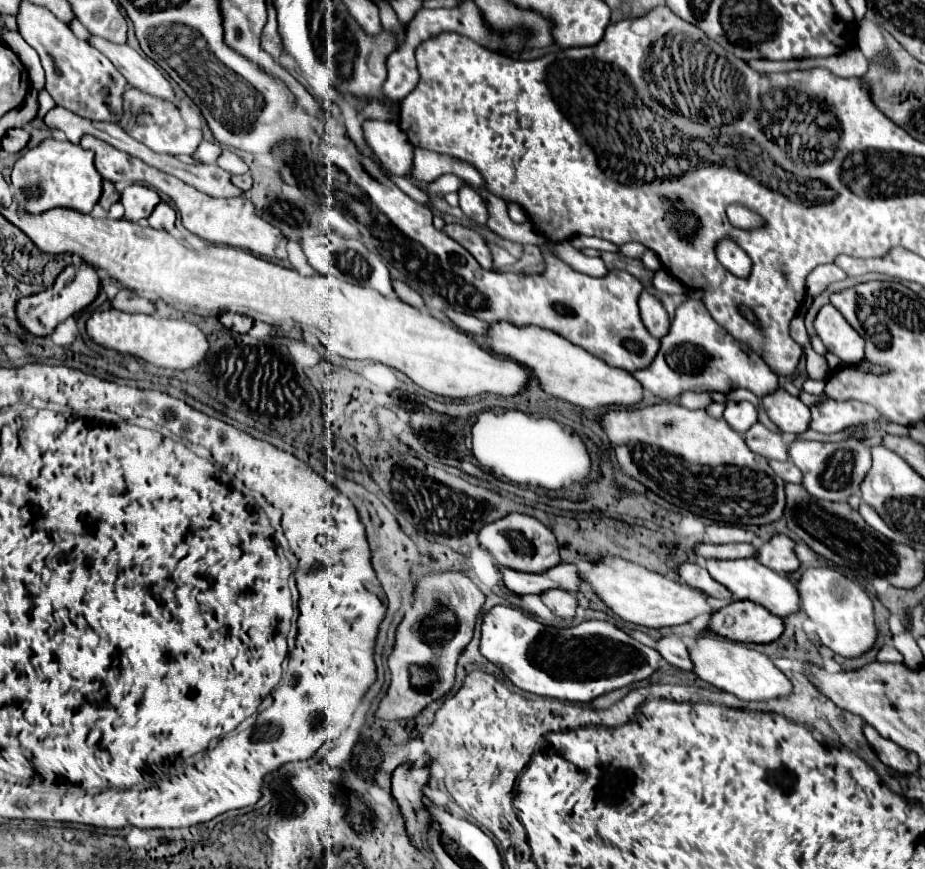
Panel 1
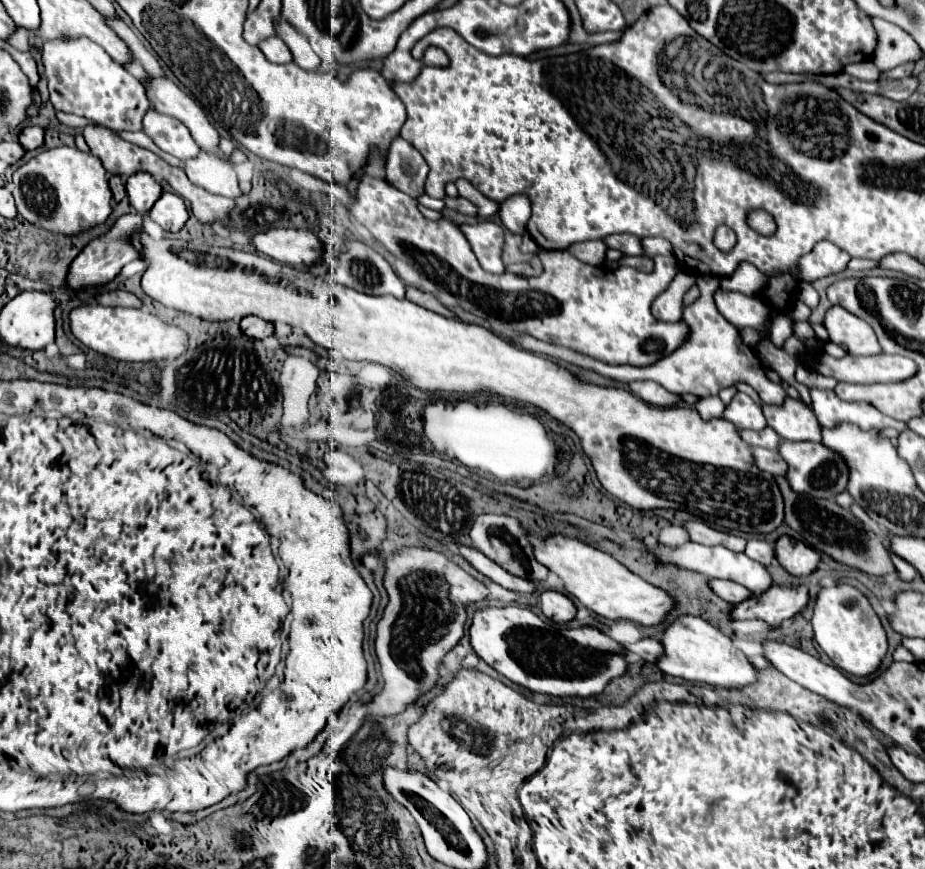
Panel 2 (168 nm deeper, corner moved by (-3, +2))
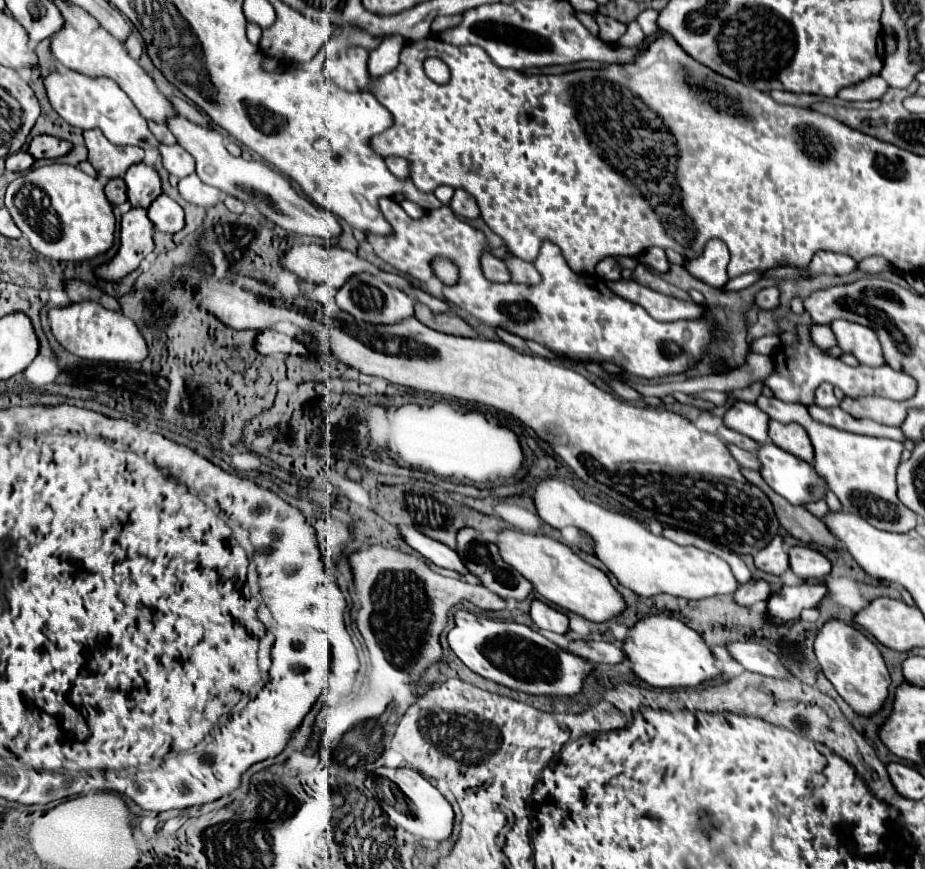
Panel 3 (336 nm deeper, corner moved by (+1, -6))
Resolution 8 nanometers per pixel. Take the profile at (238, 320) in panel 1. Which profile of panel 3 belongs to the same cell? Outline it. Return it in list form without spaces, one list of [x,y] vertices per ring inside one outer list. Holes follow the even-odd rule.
[[[262,331],[256,335],[254,341],[254,349],[262,355],[268,353],[284,353],[284,355],[308,355],[308,351],[304,349],[304,345],[300,345],[296,339],[278,333],[278,331]]]

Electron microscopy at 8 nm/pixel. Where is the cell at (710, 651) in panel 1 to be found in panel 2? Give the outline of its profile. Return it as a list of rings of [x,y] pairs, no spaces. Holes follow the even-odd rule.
[[[682,615],[674,619],[664,629],[660,643],[664,647],[664,653],[656,659],[656,667],[670,677],[680,677],[684,681],[706,683],[724,689],[744,687],[756,681],[756,669],[750,665],[744,653],[732,645],[730,637],[720,633],[714,625],[710,625],[702,617]]]

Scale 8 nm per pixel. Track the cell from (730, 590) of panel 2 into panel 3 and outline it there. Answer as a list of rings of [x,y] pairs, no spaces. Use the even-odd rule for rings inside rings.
[[[748,581],[746,585],[740,585],[740,589],[734,593],[734,601],[742,607],[750,607],[758,601],[766,601],[770,597],[770,585],[766,581]]]

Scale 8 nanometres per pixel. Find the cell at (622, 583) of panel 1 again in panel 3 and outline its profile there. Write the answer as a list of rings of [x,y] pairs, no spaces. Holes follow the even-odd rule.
[[[506,529],[500,533],[496,545],[500,549],[500,557],[510,567],[520,571],[542,597],[546,597],[550,603],[562,609],[582,615],[584,619],[594,623],[610,621],[628,609],[622,593],[614,589],[614,585],[610,583],[604,571],[582,561],[570,547],[566,547],[556,539],[542,537],[542,535],[526,535],[514,529]]]

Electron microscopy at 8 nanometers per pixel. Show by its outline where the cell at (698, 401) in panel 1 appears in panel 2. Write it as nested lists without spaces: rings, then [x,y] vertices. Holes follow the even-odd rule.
[[[632,381],[630,383],[630,391],[640,397],[642,401],[650,403],[650,405],[658,405],[658,407],[670,407],[680,403],[680,397],[666,391],[662,385],[654,383],[654,381]]]

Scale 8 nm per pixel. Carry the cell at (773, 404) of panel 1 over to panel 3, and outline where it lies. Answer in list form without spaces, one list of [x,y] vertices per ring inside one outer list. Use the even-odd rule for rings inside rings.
[[[770,421],[770,429],[768,435],[772,439],[774,445],[778,445],[780,449],[800,457],[802,461],[812,463],[814,459],[814,449],[812,449],[812,441],[806,435],[804,427],[798,423],[778,423],[778,421]]]

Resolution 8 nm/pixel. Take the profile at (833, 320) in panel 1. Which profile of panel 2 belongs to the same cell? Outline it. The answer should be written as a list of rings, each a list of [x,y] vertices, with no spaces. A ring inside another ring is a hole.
[[[830,307],[824,319],[824,325],[830,333],[830,341],[844,347],[850,355],[878,355],[882,347],[876,339],[874,329],[852,315],[844,307]]]

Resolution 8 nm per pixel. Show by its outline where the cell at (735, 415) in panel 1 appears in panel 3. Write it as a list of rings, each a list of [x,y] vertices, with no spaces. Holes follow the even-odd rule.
[[[736,401],[726,413],[724,413],[724,425],[732,431],[738,431],[758,443],[768,441],[768,421],[766,413],[758,409],[754,403]]]

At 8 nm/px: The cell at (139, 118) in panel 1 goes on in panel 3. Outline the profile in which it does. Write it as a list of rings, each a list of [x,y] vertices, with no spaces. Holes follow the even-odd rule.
[[[160,143],[160,155],[162,155],[162,163],[164,169],[176,177],[186,177],[190,173],[194,173],[194,157],[178,143],[174,145],[164,145]]]

